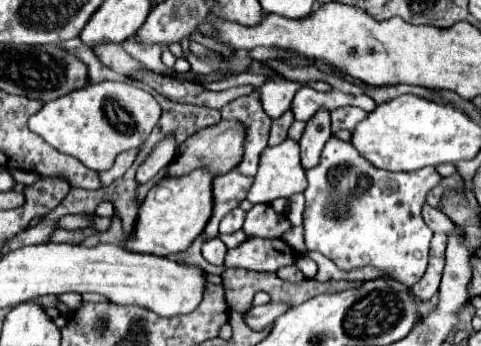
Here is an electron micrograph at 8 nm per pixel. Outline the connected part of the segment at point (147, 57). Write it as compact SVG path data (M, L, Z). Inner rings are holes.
M128 39L126 43L122 43L122 47L126 49L128 55L132 55L134 59L138 59L148 71L156 71L158 74L176 76L174 69L164 67L164 63L160 61L160 53L162 47L160 45L152 45L152 47L142 47L138 43L134 43L132 39Z

